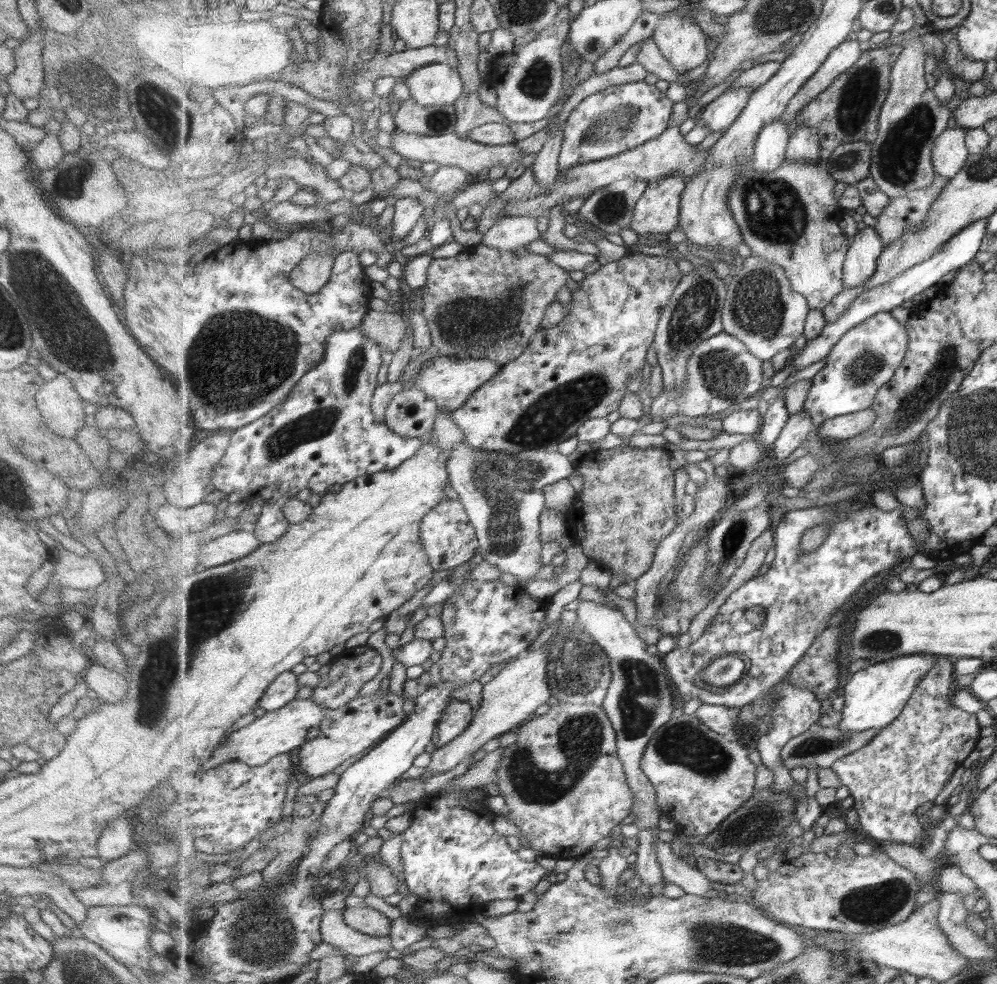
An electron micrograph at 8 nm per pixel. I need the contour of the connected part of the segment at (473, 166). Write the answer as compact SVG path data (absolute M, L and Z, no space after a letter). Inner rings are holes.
M396 129L391 134L391 149L399 154L403 160L419 161L420 163L437 163L441 167L459 167L465 170L472 178L481 173L481 170L485 171L485 168L489 170L497 165L501 165L501 167L506 169L515 163L521 163L529 169L536 162L536 154L525 154L517 146L517 143L505 144L505 146L480 144L473 140L463 140L453 131L441 136L420 136Z

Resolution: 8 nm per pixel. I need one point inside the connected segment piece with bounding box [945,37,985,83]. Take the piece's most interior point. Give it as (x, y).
(964, 67)

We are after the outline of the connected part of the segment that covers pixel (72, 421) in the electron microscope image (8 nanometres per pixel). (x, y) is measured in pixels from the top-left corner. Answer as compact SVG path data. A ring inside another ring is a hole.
M61 373L44 381L35 396L44 425L57 436L73 439L84 425L85 402L74 391L71 381Z

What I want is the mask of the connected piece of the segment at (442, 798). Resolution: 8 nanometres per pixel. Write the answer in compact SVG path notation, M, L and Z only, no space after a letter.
M469 789L437 794L438 799L431 800L431 804L423 804L423 808L413 810L412 825L402 834L403 878L408 890L418 896L415 907L424 915L415 921L421 925L463 923L472 918L474 911L481 911L487 902L519 899L529 890L535 890L541 878L549 876L536 861L523 860L517 850L509 846L506 836L499 834L495 826L497 814L487 808L484 798L473 798L473 792L474 789Z

